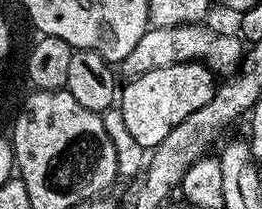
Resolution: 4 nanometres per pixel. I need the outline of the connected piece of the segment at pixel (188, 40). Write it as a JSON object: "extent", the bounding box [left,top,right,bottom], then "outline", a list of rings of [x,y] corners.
{"extent":[120,23,244,81],"outline":[[[205,23],[181,24],[167,28],[147,27],[144,38],[136,42],[128,56],[120,61],[120,72],[126,75],[127,81],[132,81],[140,74],[148,74],[153,68],[176,66],[185,60],[197,60],[206,65],[211,72],[222,78],[229,78],[238,70],[244,55],[244,44],[237,35],[229,36],[226,32],[217,32],[214,28],[205,28]]]}

